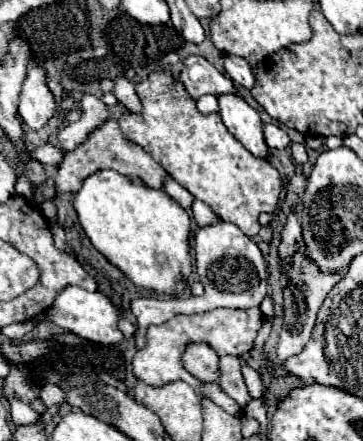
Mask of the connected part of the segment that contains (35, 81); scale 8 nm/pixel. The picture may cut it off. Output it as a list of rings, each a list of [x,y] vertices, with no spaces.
[[[37,66],[25,76],[23,90],[19,94],[19,116],[35,130],[39,130],[39,126],[47,126],[49,118],[55,116],[53,94],[45,84],[45,72]]]

